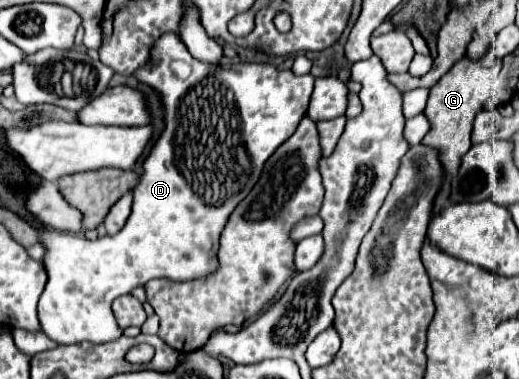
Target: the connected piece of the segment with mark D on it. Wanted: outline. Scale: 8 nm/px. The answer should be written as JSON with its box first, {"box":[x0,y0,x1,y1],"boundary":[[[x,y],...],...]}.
{"box":[39,33,313,345],"boundary":[[[173,33],[157,39],[151,59],[153,63],[137,71],[135,77],[163,95],[167,127],[143,163],[139,185],[133,189],[133,215],[117,235],[105,235],[95,241],[53,229],[39,233],[41,243],[47,247],[43,263],[49,275],[39,299],[39,321],[43,333],[63,345],[81,341],[109,343],[119,339],[123,329],[113,317],[111,303],[119,295],[145,285],[149,279],[189,281],[217,271],[219,259],[213,243],[219,245],[229,215],[255,187],[265,161],[293,135],[301,117],[305,117],[313,91],[313,75],[295,75],[293,71],[279,71],[265,63],[239,63],[235,71],[227,65],[219,65],[217,69],[215,65],[201,63],[191,57],[183,41]]]}

